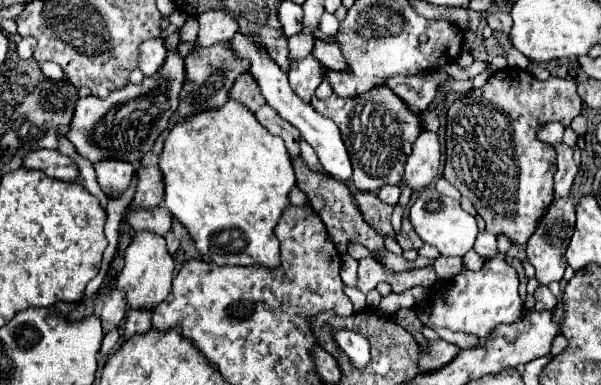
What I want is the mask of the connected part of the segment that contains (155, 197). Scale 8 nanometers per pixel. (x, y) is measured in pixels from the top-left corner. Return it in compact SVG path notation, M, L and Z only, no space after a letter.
M166 132L156 140L154 148L142 158L140 168L138 168L138 188L136 196L132 200L134 206L142 208L156 208L164 200L164 182L162 182L162 172L158 168L158 156L162 152Z

